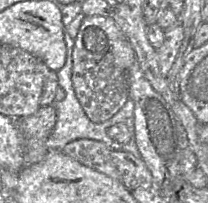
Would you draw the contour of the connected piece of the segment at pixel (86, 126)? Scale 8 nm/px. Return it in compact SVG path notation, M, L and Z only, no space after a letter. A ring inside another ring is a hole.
M64 28L64 39L67 48L66 62L64 66L59 71L57 71L57 76L58 76L58 84L65 91L66 96L64 100L58 102L54 101L50 105L53 106L56 110L57 121L52 133L50 134L46 142L46 146L48 147L49 150L51 149L62 150L62 148L71 141L82 138L93 139L104 142L105 144L110 146L112 150L127 151L137 157L141 157L135 140L133 100L129 99L126 102L126 104L109 120L103 123L95 123L91 121L84 112L83 108L81 107L74 91L74 87L72 83L72 51L74 47L74 38L72 38L65 31L65 28ZM118 123L124 123L128 127L130 140L127 143L120 143L115 138L109 135L109 129Z

